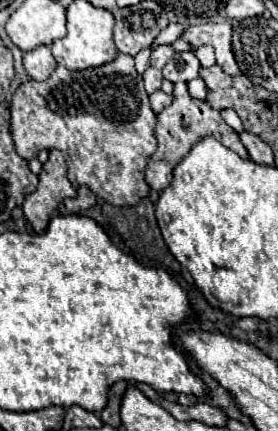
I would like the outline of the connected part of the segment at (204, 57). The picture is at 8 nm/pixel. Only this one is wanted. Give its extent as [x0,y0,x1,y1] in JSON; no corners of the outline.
[195,44,215,68]

